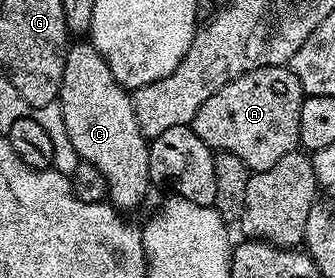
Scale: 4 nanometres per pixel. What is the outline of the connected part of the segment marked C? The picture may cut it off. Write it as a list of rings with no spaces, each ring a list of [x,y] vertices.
[[[92,41],[72,43],[63,64],[63,84],[59,95],[61,126],[69,146],[80,161],[95,164],[107,180],[108,201],[122,212],[130,212],[151,190],[149,180],[149,142],[135,120],[130,91],[120,86],[99,56]]]

